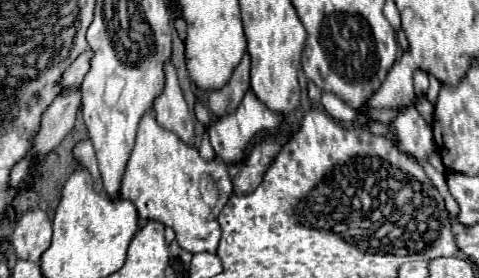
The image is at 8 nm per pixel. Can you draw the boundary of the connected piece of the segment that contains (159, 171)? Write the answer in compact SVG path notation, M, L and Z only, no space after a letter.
M144 114L136 134L136 146L122 180L122 200L134 202L140 218L162 222L176 232L176 242L190 254L216 252L220 240L218 214L232 194L224 160L204 160L198 150L184 144L176 134L160 128L154 114Z

